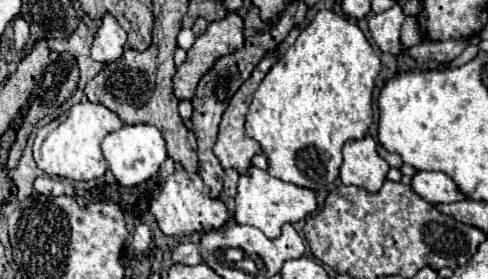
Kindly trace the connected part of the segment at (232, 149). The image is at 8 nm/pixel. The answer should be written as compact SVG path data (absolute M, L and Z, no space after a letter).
M268 52L268 56L264 56L264 60L254 68L252 76L250 76L250 78L238 88L238 92L232 96L232 100L230 100L230 104L228 104L228 108L226 108L226 112L224 112L224 116L222 116L220 132L218 132L218 142L216 142L216 146L214 146L214 154L218 156L218 160L220 160L220 164L222 164L224 168L234 168L234 170L238 170L240 174L244 174L244 172L250 168L252 156L260 154L260 144L244 134L244 116L246 116L246 112L248 112L248 106L250 106L250 102L252 102L254 92L258 90L260 82L264 80L264 76L268 74L268 70L272 68L274 62L276 62L274 52Z

